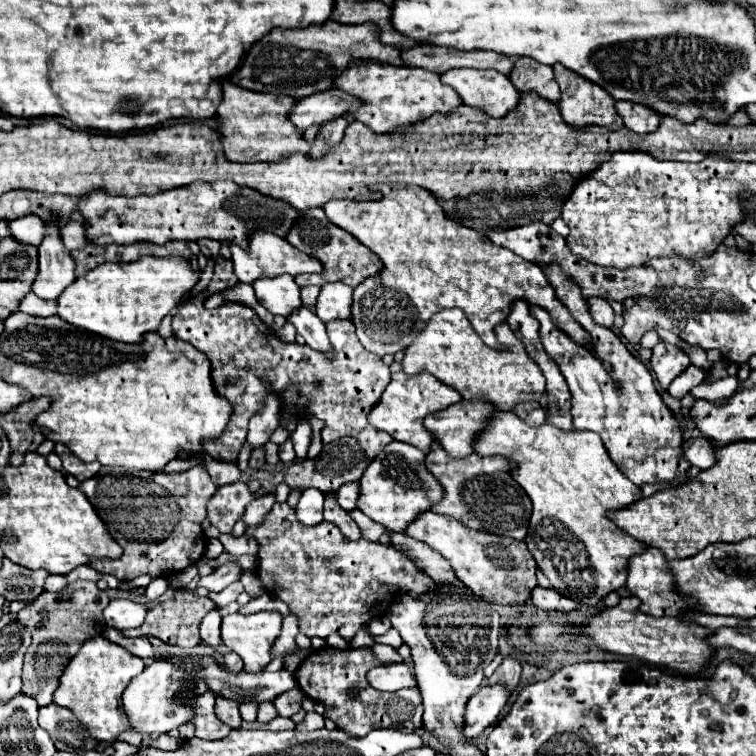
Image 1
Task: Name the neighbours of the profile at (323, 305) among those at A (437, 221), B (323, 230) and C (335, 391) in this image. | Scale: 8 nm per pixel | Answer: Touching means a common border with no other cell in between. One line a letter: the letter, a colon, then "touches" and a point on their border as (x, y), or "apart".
A: touches (350, 304)
B: touches (338, 281)
C: touches (338, 319)

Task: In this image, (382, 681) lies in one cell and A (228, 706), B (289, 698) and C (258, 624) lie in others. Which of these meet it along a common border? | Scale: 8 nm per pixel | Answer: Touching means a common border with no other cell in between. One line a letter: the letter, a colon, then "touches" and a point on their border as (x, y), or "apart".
A: apart
B: apart
C: apart

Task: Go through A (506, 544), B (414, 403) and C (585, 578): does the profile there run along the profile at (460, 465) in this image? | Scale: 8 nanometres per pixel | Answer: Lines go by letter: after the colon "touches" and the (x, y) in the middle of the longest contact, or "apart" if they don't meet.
A: touches (475, 528)
B: touches (431, 446)
C: touches (517, 483)

